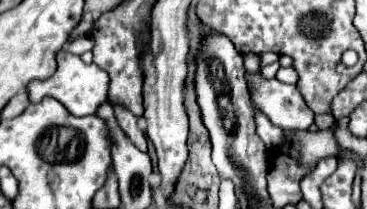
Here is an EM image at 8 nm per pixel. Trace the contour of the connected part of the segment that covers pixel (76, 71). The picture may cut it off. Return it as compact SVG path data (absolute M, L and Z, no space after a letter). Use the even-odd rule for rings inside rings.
M60 50L56 54L56 60L58 60L58 70L48 80L28 84L30 102L40 102L42 98L50 96L62 102L68 108L68 112L74 116L94 114L100 102L108 100L108 74L104 74L104 70L100 70L96 64L84 64L80 56L74 56L66 50Z

